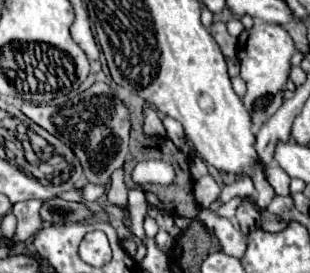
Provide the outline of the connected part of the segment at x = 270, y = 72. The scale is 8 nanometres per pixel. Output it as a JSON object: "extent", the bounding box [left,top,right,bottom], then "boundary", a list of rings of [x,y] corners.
{"extent":[237,21,294,125],"boundary":[[[254,21],[252,29],[244,29],[238,37],[237,58],[240,63],[240,77],[246,81],[246,95],[242,99],[244,107],[252,115],[254,125],[264,125],[284,103],[284,89],[290,71],[290,57],[294,55],[294,43],[290,35],[272,23]]]}

